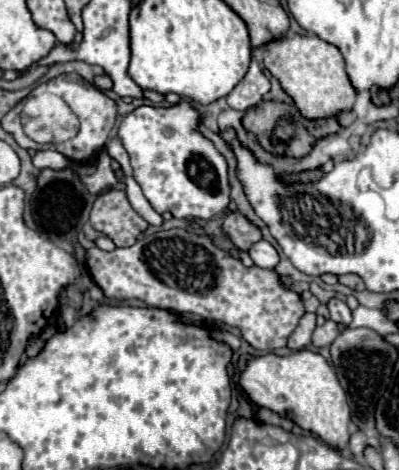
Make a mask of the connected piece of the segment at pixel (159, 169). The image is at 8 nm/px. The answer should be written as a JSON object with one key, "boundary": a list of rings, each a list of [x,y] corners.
{"boundary":[[[189,101],[175,107],[141,105],[123,117],[117,137],[129,153],[133,177],[157,213],[169,211],[177,219],[211,219],[227,209],[227,163],[199,131],[199,113]]]}

